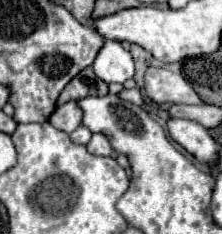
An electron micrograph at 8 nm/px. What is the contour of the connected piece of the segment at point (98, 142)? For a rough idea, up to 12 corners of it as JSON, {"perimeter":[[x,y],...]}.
{"perimeter":[[100,133],[92,135],[86,149],[92,155],[110,155],[110,141]]}

